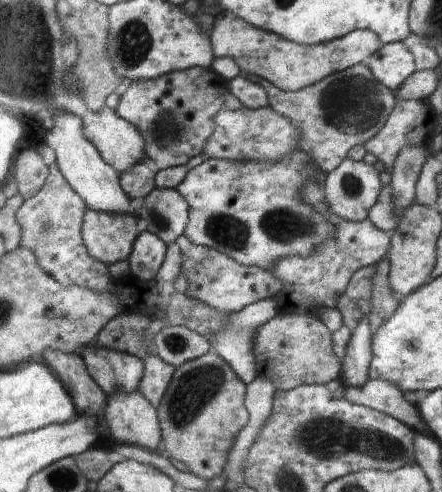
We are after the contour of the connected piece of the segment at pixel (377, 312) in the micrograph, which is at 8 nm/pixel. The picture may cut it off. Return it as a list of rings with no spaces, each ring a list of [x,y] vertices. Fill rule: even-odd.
[[[386,257],[376,263],[375,266],[376,284],[374,284],[372,292],[372,312],[369,316],[369,324],[374,334],[385,321],[388,321],[395,314],[401,299],[390,290],[388,284],[390,259]]]

